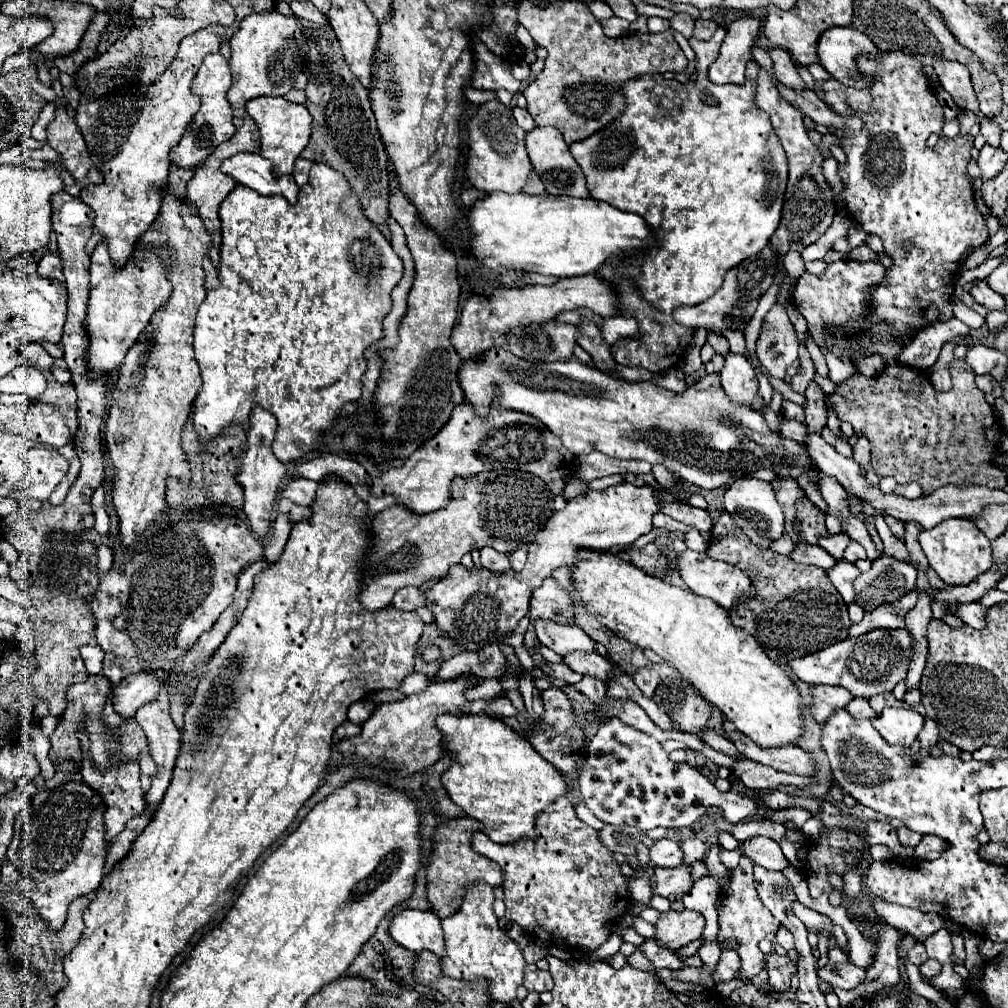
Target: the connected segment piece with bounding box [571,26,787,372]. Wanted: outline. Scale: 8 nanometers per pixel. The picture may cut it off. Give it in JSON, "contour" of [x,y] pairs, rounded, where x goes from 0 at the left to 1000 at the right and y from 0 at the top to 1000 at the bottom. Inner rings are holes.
{"contour":[[[713,26],[704,40],[686,40],[693,67],[691,81],[676,83],[672,79],[662,79],[656,73],[642,73],[622,81],[618,87],[622,97],[620,113],[610,119],[610,123],[604,123],[596,131],[566,145],[568,157],[582,175],[586,196],[634,212],[656,238],[652,246],[640,246],[640,250],[626,254],[626,258],[618,262],[618,270],[632,280],[638,296],[656,310],[656,323],[648,319],[648,323],[640,323],[624,339],[610,339],[606,343],[608,355],[618,363],[638,363],[646,369],[658,369],[672,361],[686,339],[688,327],[672,323],[660,325],[666,308],[676,302],[688,304],[707,294],[713,288],[719,270],[739,256],[753,252],[763,242],[763,236],[775,218],[781,185],[781,153],[763,115],[749,103],[753,63],[743,60],[739,83],[735,85],[713,85],[701,79],[701,67],[712,57],[719,36],[718,28]]]}

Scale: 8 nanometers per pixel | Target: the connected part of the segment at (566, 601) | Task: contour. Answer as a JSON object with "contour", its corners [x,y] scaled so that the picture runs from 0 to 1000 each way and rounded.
{"contour":[[[543,573],[527,591],[525,603],[525,623],[521,627],[521,645],[525,649],[533,647],[535,635],[531,629],[531,615],[549,615],[555,619],[568,619],[570,621],[570,595],[563,585],[559,585],[551,573]]]}

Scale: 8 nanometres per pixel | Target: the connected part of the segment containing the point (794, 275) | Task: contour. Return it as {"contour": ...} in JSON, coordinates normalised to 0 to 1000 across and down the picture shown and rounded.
{"contour":[[[783,250],[783,252],[779,254],[777,264],[779,264],[779,268],[781,268],[781,274],[783,274],[787,280],[791,280],[793,274],[799,270],[799,262],[797,262],[793,250]]]}

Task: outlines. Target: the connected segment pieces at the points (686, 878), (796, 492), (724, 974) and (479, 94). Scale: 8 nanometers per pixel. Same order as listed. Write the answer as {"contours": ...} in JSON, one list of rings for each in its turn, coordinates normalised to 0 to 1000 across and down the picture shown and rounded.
{"contours":[[[[678,857],[676,861],[650,861],[652,871],[652,887],[654,889],[670,889],[676,891],[688,879],[686,859]]],[[[769,474],[767,478],[767,484],[771,488],[771,494],[775,496],[775,502],[779,504],[779,524],[781,528],[785,528],[785,520],[787,520],[787,514],[791,510],[791,498],[793,496],[803,496],[797,488],[797,484],[787,476],[787,474]]],[[[717,944],[707,972],[711,970],[711,974],[723,974],[723,972],[729,972],[733,966],[735,966],[733,946],[731,944]]],[[[461,87],[461,97],[467,101],[467,103],[481,103],[485,99],[491,99],[493,93],[491,91],[485,91],[485,89],[473,89],[473,87]]]]}

